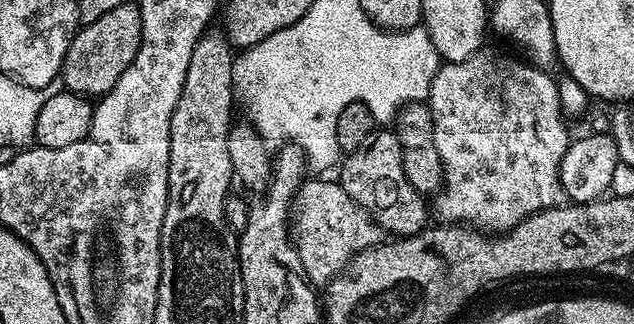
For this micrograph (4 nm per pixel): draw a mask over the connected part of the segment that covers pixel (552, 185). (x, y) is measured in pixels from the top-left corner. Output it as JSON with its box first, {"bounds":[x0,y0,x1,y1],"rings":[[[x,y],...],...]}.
{"bounds":[429,51,569,234],"rings":[[[487,51],[475,52],[456,64],[444,63],[433,78],[429,107],[433,114],[437,154],[443,167],[443,186],[434,197],[433,212],[447,224],[478,226],[502,234],[533,214],[564,203],[559,171],[569,138],[556,77],[526,59],[495,57]]]}

